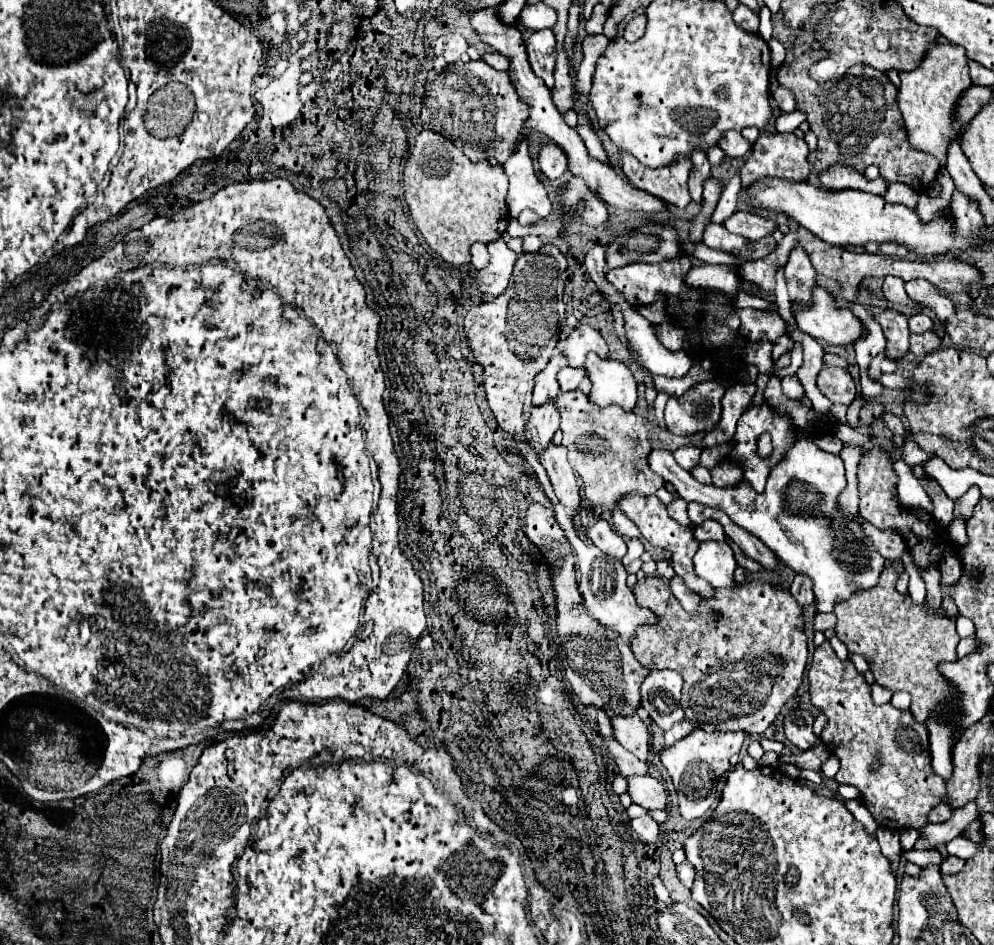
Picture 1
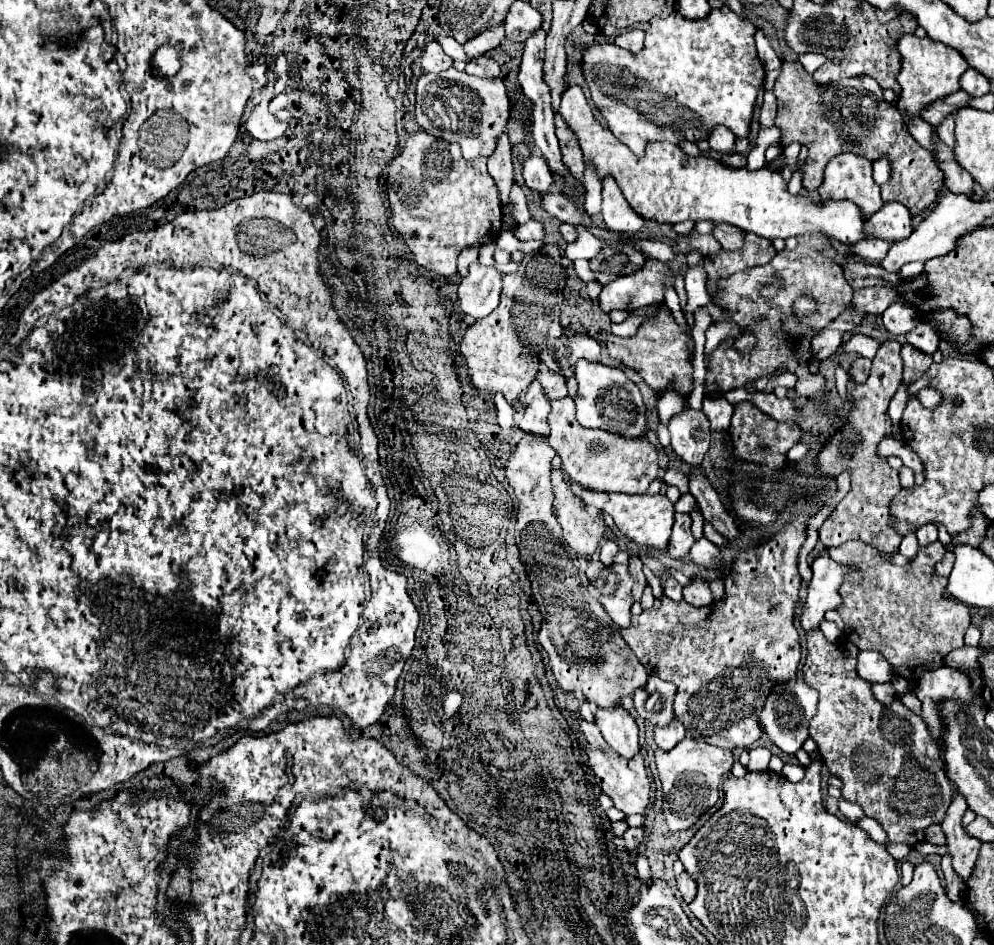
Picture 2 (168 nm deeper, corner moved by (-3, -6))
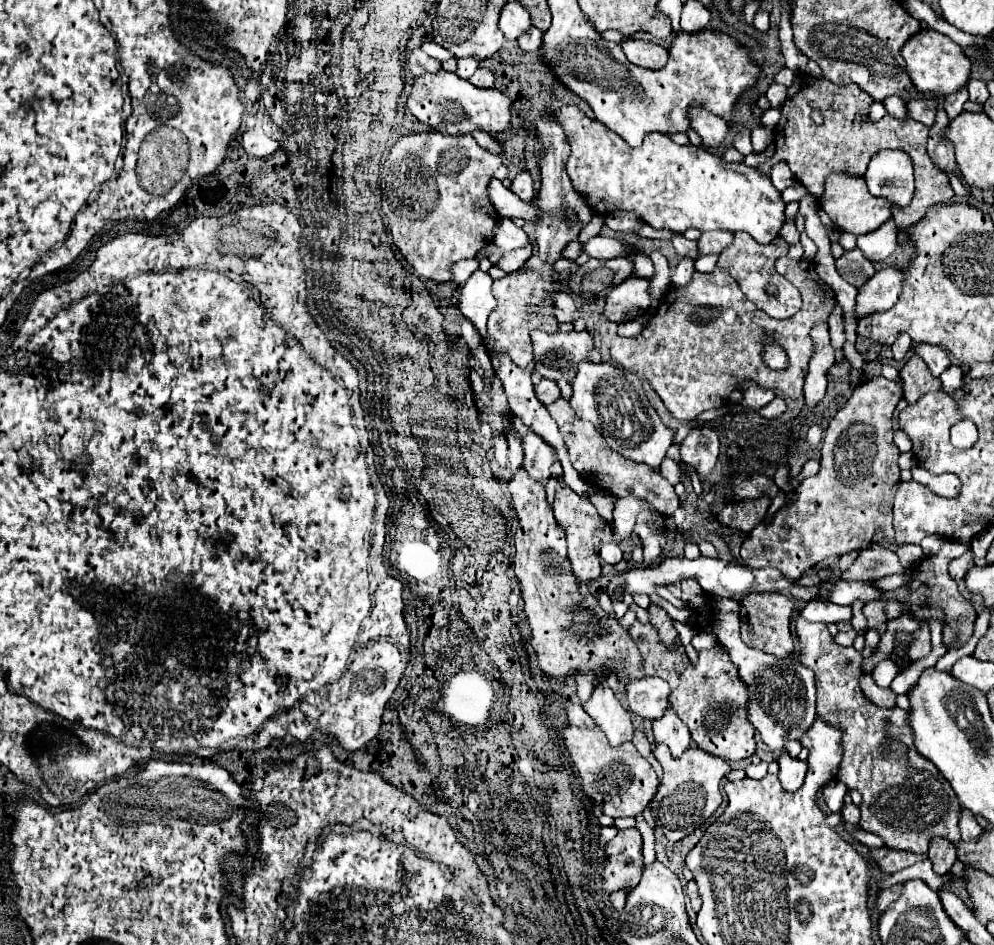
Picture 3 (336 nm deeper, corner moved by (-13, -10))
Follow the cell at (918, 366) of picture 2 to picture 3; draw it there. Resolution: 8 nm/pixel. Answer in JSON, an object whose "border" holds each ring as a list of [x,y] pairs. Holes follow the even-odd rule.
{"border":[[[915,354],[905,362],[905,366],[903,366],[903,370],[899,374],[903,376],[903,382],[905,382],[903,398],[909,404],[917,402],[927,392],[933,392],[933,390],[941,388],[941,380],[935,378],[927,370],[927,364],[919,356],[915,356]]]}

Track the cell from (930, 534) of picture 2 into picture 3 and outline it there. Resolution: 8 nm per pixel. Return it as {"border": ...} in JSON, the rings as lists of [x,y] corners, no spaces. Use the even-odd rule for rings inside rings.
{"border":[[[933,534],[933,536],[927,536],[927,538],[923,538],[923,542],[921,542],[921,548],[923,548],[925,556],[931,556],[931,554],[935,554],[937,550],[941,550],[941,546],[943,546],[945,542],[947,542],[947,540],[945,540],[943,536],[939,536],[939,534]]]}

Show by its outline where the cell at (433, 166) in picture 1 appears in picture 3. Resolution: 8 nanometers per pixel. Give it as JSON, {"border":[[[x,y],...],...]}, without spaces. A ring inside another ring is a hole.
{"border":[[[409,134],[391,148],[389,156],[381,164],[379,174],[379,188],[387,194],[387,198],[383,200],[381,214],[385,224],[389,224],[391,228],[393,244],[405,254],[407,262],[415,268],[419,278],[453,278],[451,268],[455,262],[463,258],[475,258],[475,254],[491,242],[491,232],[499,222],[499,214],[489,200],[489,182],[501,164],[503,160],[497,154],[491,154],[481,148],[471,134]]]}

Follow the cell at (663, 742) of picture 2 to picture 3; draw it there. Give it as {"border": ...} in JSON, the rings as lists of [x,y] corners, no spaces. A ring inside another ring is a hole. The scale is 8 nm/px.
{"border":[[[669,708],[663,718],[653,722],[653,734],[657,744],[665,744],[673,756],[681,756],[691,746],[689,728],[677,718],[677,714]]]}

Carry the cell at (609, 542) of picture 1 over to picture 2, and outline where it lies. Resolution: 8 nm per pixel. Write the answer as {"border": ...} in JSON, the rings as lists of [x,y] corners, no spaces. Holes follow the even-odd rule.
{"border":[[[605,540],[603,544],[601,544],[601,554],[599,554],[599,560],[605,564],[605,566],[609,566],[611,562],[613,562],[613,556],[619,552],[619,546],[617,546],[617,542],[613,542],[613,540]]]}

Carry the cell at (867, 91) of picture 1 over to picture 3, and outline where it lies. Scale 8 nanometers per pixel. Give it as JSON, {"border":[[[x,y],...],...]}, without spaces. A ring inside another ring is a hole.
{"border":[[[797,74],[793,86],[789,88],[787,100],[781,106],[781,118],[775,126],[775,144],[777,150],[773,158],[757,166],[761,172],[769,172],[773,164],[779,160],[787,160],[795,178],[815,196],[821,198],[825,178],[831,172],[849,172],[849,174],[863,174],[871,156],[879,150],[905,150],[915,168],[915,194],[909,206],[893,206],[893,218],[899,230],[907,230],[925,218],[927,210],[935,204],[949,204],[955,198],[955,192],[949,184],[949,176],[943,174],[937,166],[933,166],[931,158],[927,156],[927,140],[929,128],[915,120],[897,120],[891,114],[885,114],[879,122],[863,122],[863,110],[871,106],[873,98],[859,90],[859,86],[835,86],[827,78],[819,76],[813,78],[809,74]],[[819,110],[823,116],[823,124],[815,124],[811,120],[811,112]]]}

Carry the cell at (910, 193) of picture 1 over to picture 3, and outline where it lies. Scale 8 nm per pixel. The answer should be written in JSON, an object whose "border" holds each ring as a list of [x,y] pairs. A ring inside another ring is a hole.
{"border":[[[889,218],[879,230],[873,230],[871,234],[857,238],[857,248],[869,258],[871,262],[881,262],[887,256],[891,256],[897,250],[903,250],[905,246],[899,242],[899,230],[895,226],[895,220]]]}

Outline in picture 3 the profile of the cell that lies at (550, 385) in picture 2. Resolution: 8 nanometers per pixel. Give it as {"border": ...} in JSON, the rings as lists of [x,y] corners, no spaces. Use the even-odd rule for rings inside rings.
{"border":[[[539,378],[535,382],[535,394],[541,398],[541,402],[545,406],[549,406],[551,402],[555,402],[555,400],[561,398],[561,390],[559,390],[557,382],[549,380],[549,378]]]}

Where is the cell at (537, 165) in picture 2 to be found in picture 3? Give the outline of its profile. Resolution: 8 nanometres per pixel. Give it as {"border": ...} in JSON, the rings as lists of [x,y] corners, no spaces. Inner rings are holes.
{"border":[[[525,170],[525,172],[521,172],[521,174],[517,174],[515,176],[515,180],[513,180],[513,184],[511,184],[511,190],[517,194],[517,196],[521,196],[523,200],[533,200],[535,198],[535,182],[533,182],[533,178],[531,178],[531,174]]]}

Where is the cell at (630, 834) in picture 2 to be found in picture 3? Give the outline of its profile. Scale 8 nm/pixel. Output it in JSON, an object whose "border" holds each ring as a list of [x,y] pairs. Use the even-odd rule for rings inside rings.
{"border":[[[637,828],[621,830],[611,842],[607,842],[607,864],[603,872],[603,890],[607,894],[637,886],[643,872],[643,838]]]}

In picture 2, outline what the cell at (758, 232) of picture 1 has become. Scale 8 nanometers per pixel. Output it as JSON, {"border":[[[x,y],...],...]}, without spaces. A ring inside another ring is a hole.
{"border":[[[717,224],[711,232],[715,236],[715,240],[723,246],[723,250],[739,250],[741,248],[741,238],[743,232],[737,230],[735,226],[725,226],[725,224]]]}

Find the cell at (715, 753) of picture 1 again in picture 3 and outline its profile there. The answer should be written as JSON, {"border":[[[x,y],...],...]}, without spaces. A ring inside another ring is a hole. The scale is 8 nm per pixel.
{"border":[[[657,744],[653,746],[653,754],[663,766],[661,786],[655,794],[657,800],[653,802],[653,816],[657,820],[657,826],[663,828],[663,834],[671,842],[677,842],[693,834],[693,830],[705,824],[707,818],[719,808],[719,804],[723,802],[721,786],[731,772],[731,766],[723,758],[715,758],[713,754],[707,754],[699,748],[687,748],[681,758],[673,758],[667,746]]]}

